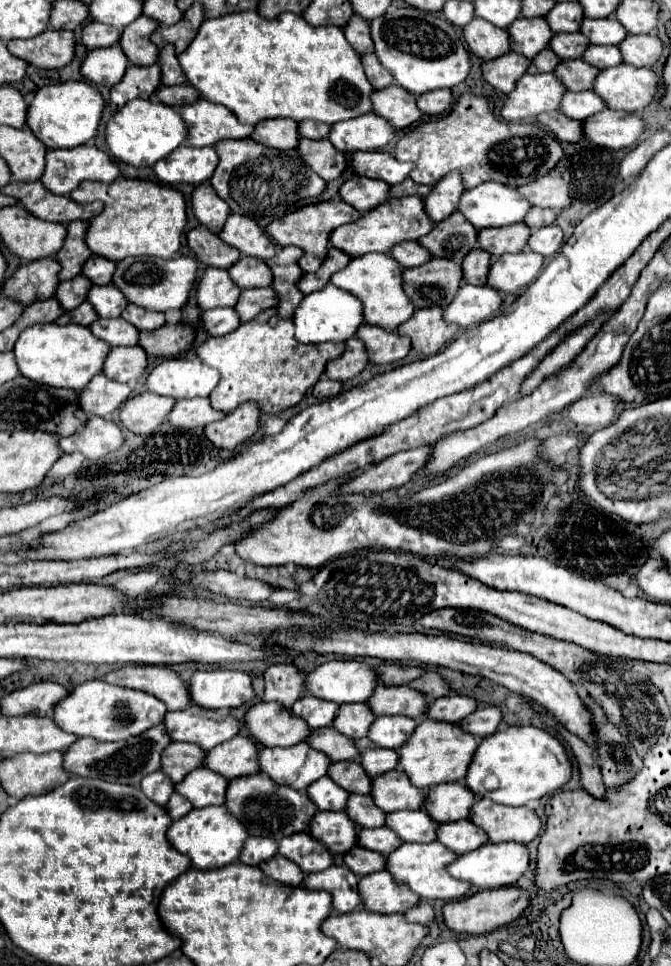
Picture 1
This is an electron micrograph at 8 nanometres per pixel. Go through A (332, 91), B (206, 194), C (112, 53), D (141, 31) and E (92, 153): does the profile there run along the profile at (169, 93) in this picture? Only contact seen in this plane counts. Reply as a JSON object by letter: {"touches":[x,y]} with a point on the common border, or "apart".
{"A":{"touches":[193,89]},"B":"apart","C":"apart","D":"apart","E":"apart"}

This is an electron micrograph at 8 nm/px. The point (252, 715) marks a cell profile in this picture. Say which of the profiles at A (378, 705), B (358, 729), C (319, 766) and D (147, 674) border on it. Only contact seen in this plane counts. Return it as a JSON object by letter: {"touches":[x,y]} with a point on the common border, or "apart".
{"A":"apart","B":"apart","C":{"touches":[281,746]},"D":"apart"}

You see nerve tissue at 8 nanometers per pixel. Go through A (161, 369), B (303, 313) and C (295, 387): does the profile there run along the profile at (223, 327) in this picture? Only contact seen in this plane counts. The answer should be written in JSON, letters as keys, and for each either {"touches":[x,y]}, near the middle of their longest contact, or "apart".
{"A":"apart","B":"apart","C":{"touches":[225,334]}}

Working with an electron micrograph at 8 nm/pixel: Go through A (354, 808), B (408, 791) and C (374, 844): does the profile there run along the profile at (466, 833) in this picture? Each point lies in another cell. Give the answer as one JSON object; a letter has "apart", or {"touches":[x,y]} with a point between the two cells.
{"A":"apart","B":"apart","C":"apart"}

